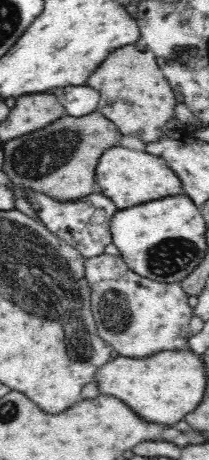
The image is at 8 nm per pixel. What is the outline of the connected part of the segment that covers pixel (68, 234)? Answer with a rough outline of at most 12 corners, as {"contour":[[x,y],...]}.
{"contour":[[29,188],[45,227],[84,258],[112,243],[118,209],[95,191],[61,202]]}

